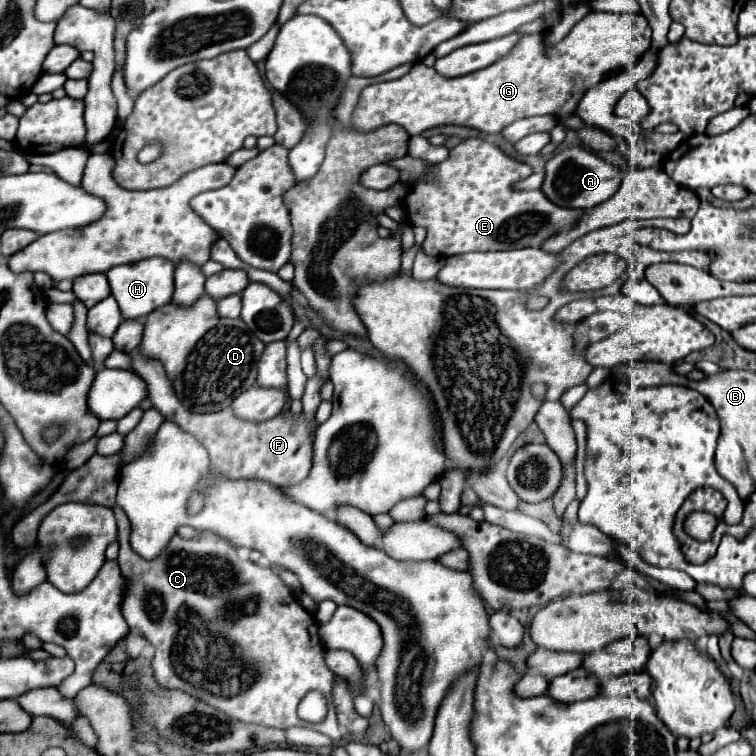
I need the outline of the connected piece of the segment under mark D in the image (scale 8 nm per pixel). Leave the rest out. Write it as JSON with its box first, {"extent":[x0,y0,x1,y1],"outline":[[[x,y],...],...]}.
{"extent":[139,297,265,413],"outline":[[[201,297],[193,309],[177,309],[169,303],[165,309],[157,309],[153,317],[145,317],[145,331],[139,345],[139,353],[163,363],[169,381],[181,403],[191,413],[217,413],[227,409],[235,397],[245,389],[253,387],[257,377],[257,359],[261,357],[265,343],[261,343],[255,333],[241,319],[223,319],[215,311],[215,301],[211,297]]]}

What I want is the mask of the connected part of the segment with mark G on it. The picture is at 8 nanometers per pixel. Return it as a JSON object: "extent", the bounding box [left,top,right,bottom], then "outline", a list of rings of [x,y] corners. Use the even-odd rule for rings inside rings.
{"extent":[351,11,651,137],"outline":[[[591,11],[579,23],[575,23],[573,29],[559,43],[547,45],[543,33],[523,35],[519,43],[503,59],[471,75],[445,79],[435,69],[429,69],[423,63],[417,63],[401,79],[369,85],[363,89],[359,103],[355,105],[355,111],[351,115],[353,117],[351,125],[359,133],[369,133],[369,131],[375,131],[377,127],[397,123],[405,127],[407,133],[413,137],[437,125],[463,125],[463,127],[477,129],[481,133],[499,133],[513,121],[523,117],[533,117],[533,115],[551,115],[561,123],[563,119],[575,115],[575,109],[581,97],[591,87],[617,75],[617,71],[627,69],[635,61],[635,57],[645,53],[649,47],[651,47],[651,27],[647,19],[617,19],[615,15]]]}

